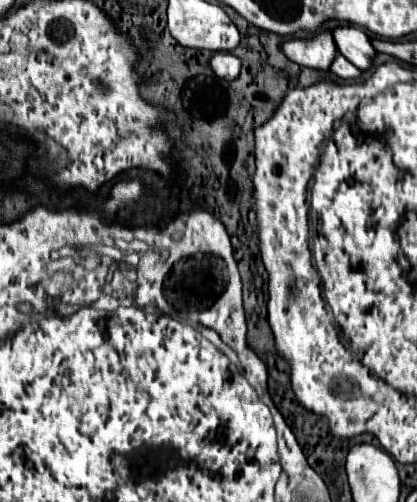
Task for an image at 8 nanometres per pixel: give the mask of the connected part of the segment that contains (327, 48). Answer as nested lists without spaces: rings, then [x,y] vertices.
[[[321,31],[311,39],[285,41],[283,51],[291,61],[317,71],[329,71],[329,65],[337,55],[337,47],[329,31]]]

